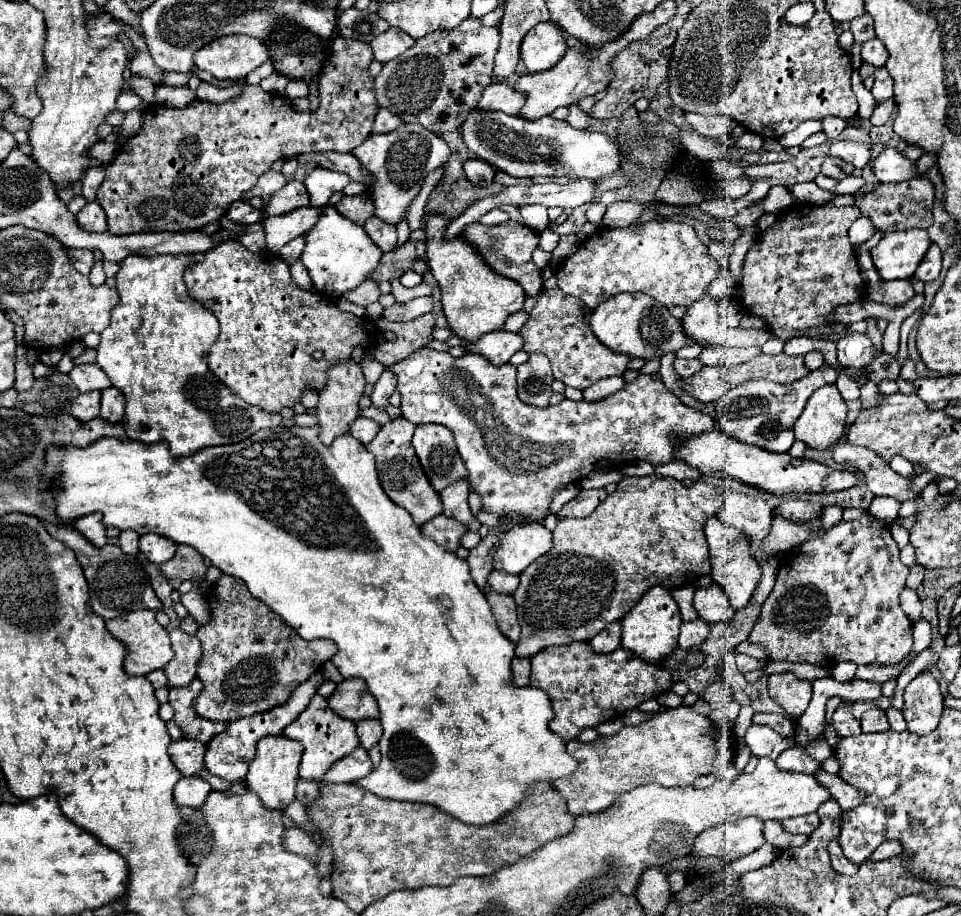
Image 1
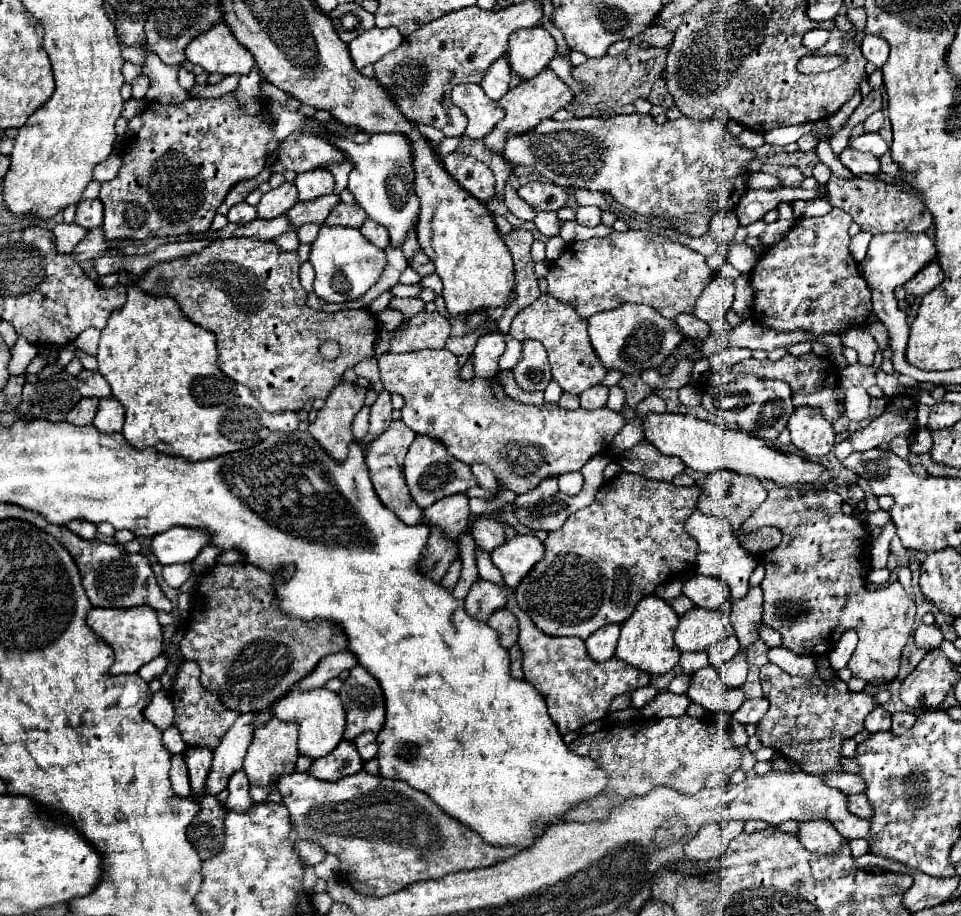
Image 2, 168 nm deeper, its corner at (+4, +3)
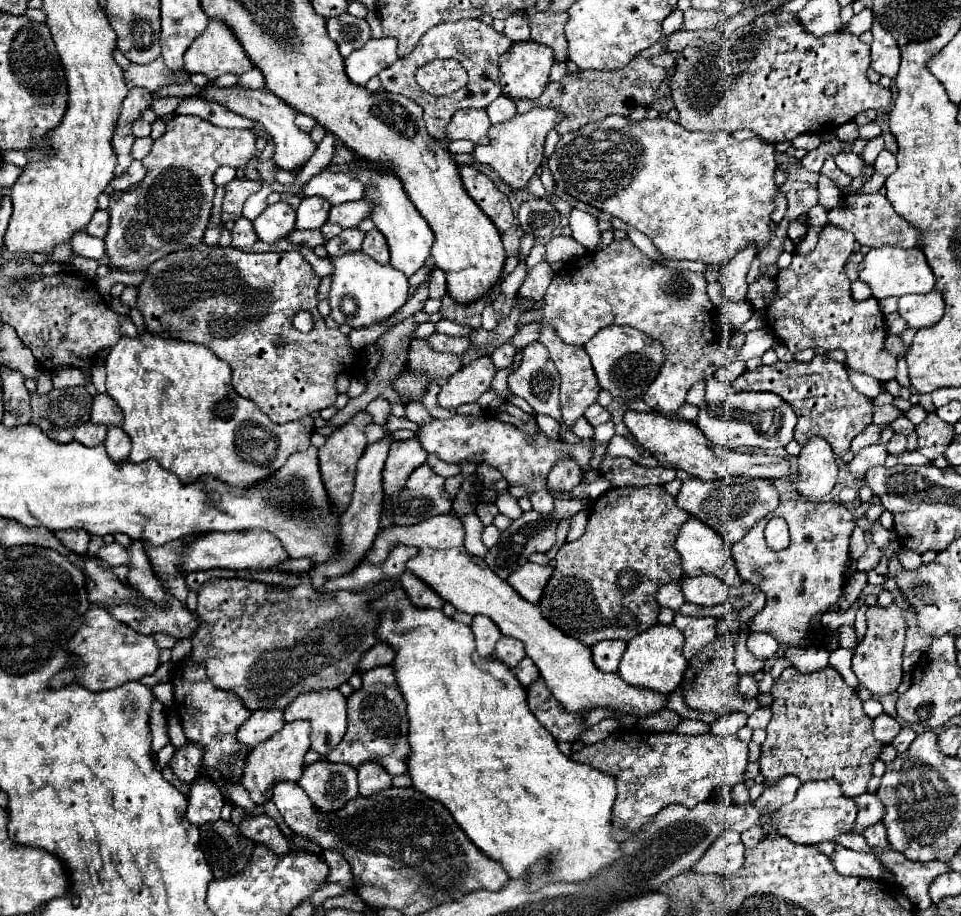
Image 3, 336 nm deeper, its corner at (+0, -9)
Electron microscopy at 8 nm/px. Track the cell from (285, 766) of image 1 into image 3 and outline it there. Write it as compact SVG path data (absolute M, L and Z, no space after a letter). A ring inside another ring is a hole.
M293 721L285 723L281 731L277 731L273 737L257 743L257 749L251 749L249 761L243 771L243 787L249 791L251 799L257 805L263 805L271 799L271 789L279 781L297 781L303 773L303 757L309 751L309 721Z

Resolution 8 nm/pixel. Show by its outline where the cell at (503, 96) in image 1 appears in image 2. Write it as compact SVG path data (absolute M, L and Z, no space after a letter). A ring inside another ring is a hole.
M457 85L451 93L451 99L467 115L469 123L465 135L471 139L483 139L505 113L493 99L485 95L485 91L481 91L479 85Z

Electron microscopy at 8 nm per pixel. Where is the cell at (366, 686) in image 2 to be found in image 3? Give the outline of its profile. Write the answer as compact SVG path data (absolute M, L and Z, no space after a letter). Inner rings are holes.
M381 665L381 667L369 669L363 673L363 687L347 697L347 715L349 715L347 733L345 733L343 741L325 759L331 763L353 765L355 769L361 763L377 761L377 763L381 763L381 767L385 767L385 771L389 771L391 777L405 775L407 773L405 771L405 759L409 757L409 741L405 739L405 735L409 735L409 725L407 725L407 715L405 715L405 699L403 699L401 691L397 691L393 665Z

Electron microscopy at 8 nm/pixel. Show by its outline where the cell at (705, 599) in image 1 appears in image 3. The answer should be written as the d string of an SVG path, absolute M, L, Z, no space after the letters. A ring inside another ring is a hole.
M711 575L681 577L679 585L681 585L685 601L689 601L689 603L711 607L711 605L719 605L719 603L727 601L729 587L717 577L711 577Z

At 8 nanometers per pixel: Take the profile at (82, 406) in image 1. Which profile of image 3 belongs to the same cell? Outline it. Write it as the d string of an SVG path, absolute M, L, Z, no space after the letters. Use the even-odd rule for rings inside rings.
M83 423L75 429L75 441L85 445L85 447L97 447L105 441L107 427L95 425L95 423Z

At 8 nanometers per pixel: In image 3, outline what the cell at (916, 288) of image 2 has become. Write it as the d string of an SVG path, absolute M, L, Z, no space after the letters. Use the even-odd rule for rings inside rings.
M937 291L925 295L905 295L899 299L897 313L903 317L907 327L931 327L943 317L943 297Z

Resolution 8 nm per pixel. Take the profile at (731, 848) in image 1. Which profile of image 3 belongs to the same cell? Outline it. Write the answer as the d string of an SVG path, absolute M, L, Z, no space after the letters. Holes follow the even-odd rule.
M725 831L693 865L693 871L713 873L713 875L733 875L743 865L743 853L745 847L741 843L739 833Z

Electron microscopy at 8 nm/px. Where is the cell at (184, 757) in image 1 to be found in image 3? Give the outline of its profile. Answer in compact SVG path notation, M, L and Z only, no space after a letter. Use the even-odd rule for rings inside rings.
M201 777L191 785L187 819L193 821L193 825L213 823L219 819L223 805L225 805L225 801L221 799L219 787L211 779Z

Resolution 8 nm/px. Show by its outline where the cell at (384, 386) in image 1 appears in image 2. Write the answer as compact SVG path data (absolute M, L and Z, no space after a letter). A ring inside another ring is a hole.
M381 391L375 399L375 403L371 405L371 427L369 433L365 435L365 439L361 441L361 445L369 443L369 439L377 437L381 431L385 431L391 423L391 393L389 391Z

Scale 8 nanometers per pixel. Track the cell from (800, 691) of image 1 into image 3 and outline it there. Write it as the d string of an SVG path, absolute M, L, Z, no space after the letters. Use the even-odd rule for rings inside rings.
M787 667L781 677L775 679L771 695L773 717L767 725L767 739L763 741L763 753L757 761L761 775L765 777L765 785L773 785L785 775L795 775L801 779L801 783L817 779L837 779L843 793L849 797L865 793L867 783L873 777L871 763L879 759L885 745L873 737L873 721L863 713L863 701L857 697L857 691L845 685L843 677L833 667L825 667L815 673L799 673L795 667Z

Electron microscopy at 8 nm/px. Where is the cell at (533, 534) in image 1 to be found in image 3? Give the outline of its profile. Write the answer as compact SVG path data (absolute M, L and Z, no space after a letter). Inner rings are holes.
M525 563L519 569L515 569L507 583L525 599L531 603L539 603L543 589L549 581L549 577L553 575L553 567L551 565L537 565L537 563Z

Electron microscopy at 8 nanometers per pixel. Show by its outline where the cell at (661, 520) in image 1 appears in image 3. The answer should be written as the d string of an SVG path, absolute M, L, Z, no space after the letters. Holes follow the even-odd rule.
M613 487L593 501L589 509L587 531L581 539L565 543L555 555L555 571L539 601L543 615L565 635L577 637L593 647L603 639L631 641L641 631L657 623L659 603L655 599L659 587L683 577L681 559L673 547L679 527L689 519L689 513L677 507L675 497L665 487Z

